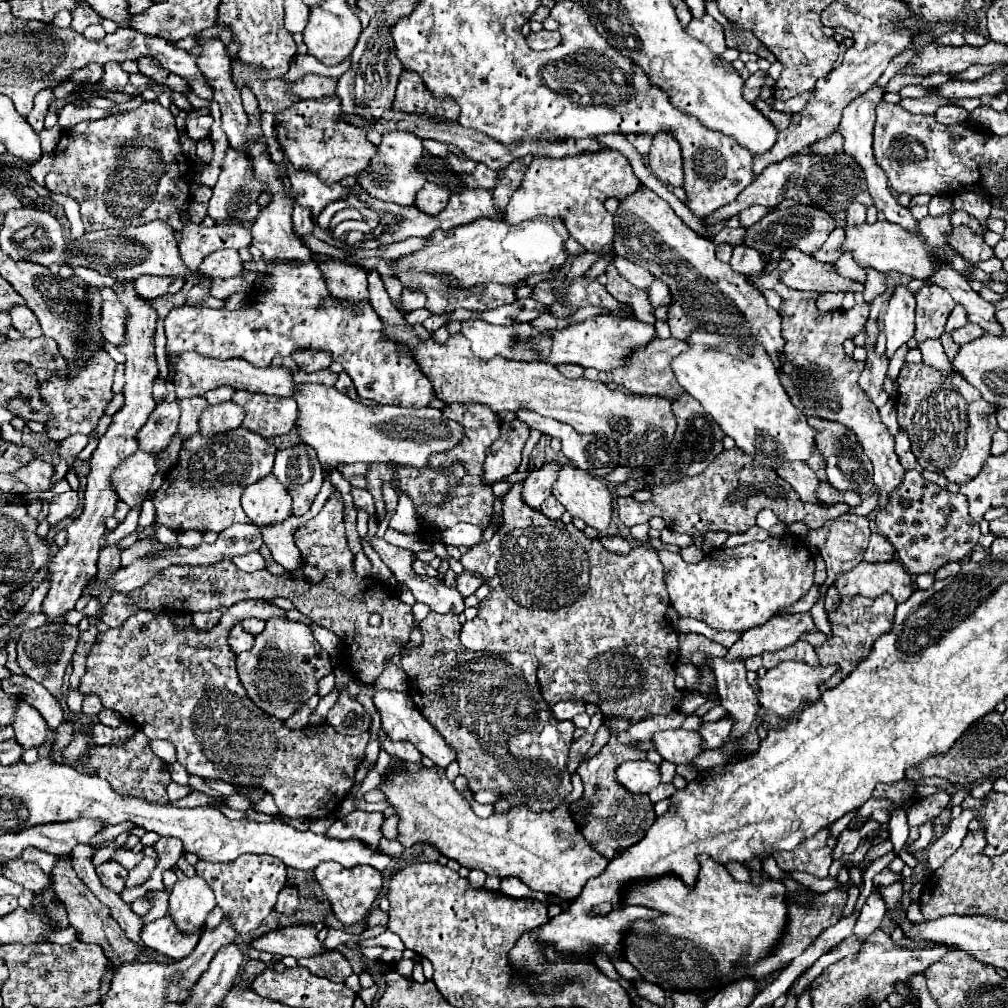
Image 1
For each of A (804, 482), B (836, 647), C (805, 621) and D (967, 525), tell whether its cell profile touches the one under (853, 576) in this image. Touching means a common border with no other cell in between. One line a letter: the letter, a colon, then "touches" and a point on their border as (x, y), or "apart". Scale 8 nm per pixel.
A: apart
B: touches (872, 597)
C: apart
D: touches (904, 567)

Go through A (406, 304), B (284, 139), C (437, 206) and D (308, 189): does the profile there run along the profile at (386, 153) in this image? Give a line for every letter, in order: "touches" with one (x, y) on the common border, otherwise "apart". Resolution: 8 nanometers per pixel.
A: apart
B: touches (372, 164)
C: touches (417, 192)
D: touches (363, 188)

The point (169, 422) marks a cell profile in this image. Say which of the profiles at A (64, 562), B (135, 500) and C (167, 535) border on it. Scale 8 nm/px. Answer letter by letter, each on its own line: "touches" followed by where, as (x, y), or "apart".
A: touches (144, 425)
B: touches (149, 451)
C: apart

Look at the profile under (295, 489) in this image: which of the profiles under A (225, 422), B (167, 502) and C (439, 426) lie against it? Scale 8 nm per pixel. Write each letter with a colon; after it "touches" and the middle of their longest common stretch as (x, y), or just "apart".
A: apart
B: touches (274, 461)
C: touches (317, 456)

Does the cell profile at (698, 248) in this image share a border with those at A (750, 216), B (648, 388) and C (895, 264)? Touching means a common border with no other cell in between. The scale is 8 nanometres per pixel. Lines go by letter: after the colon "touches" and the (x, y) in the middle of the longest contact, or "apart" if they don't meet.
A: apart
B: touches (677, 338)
C: apart

